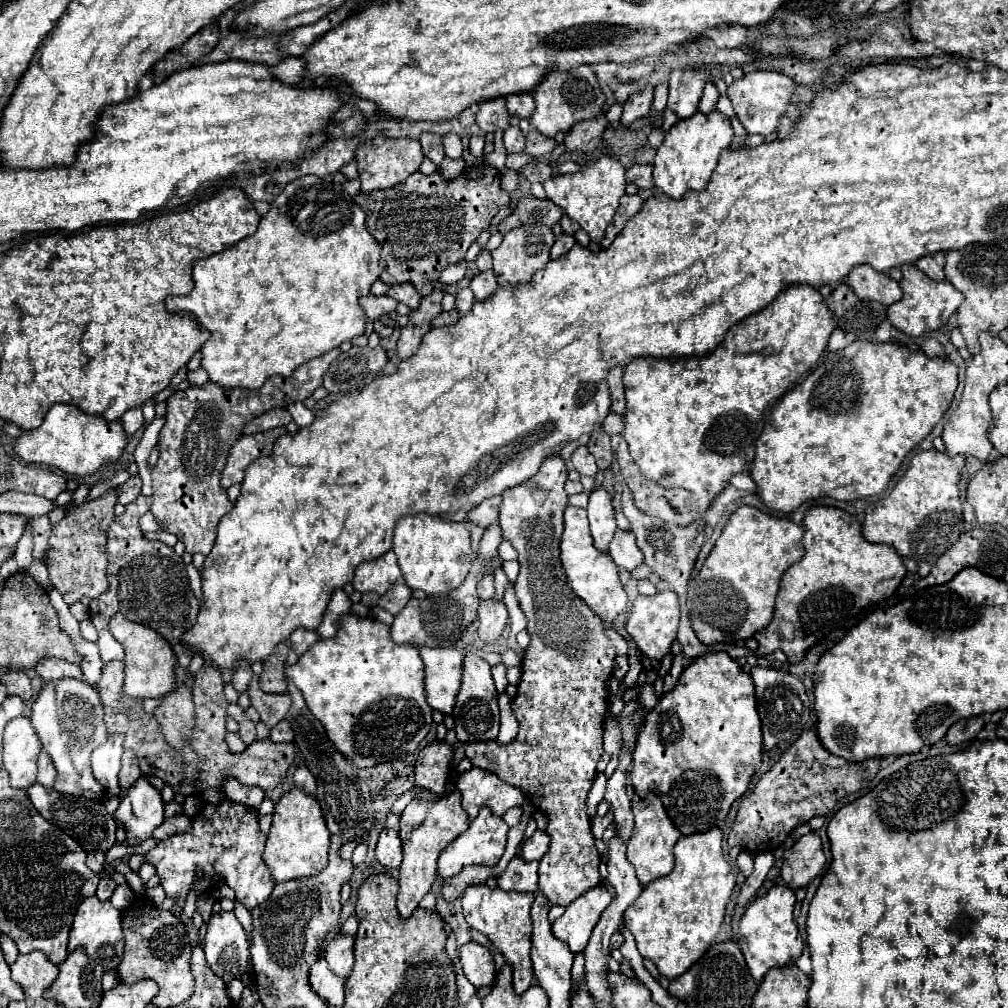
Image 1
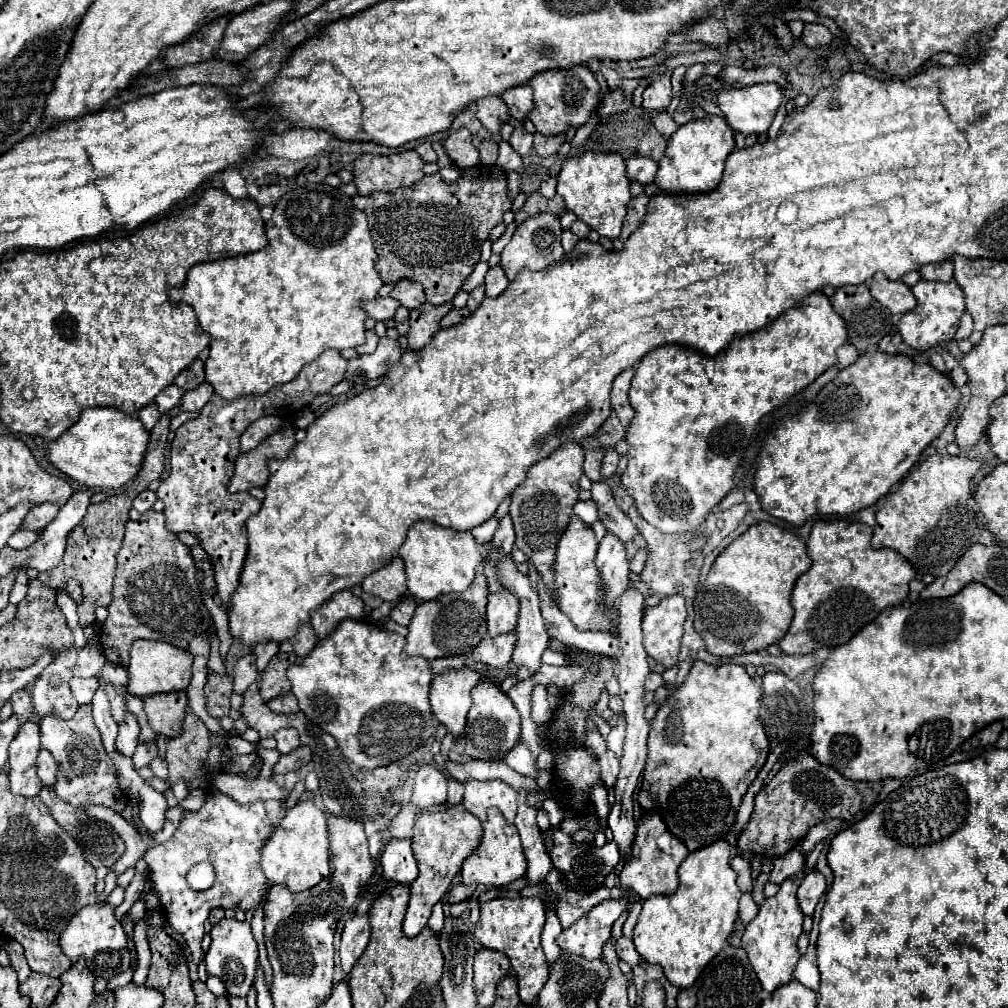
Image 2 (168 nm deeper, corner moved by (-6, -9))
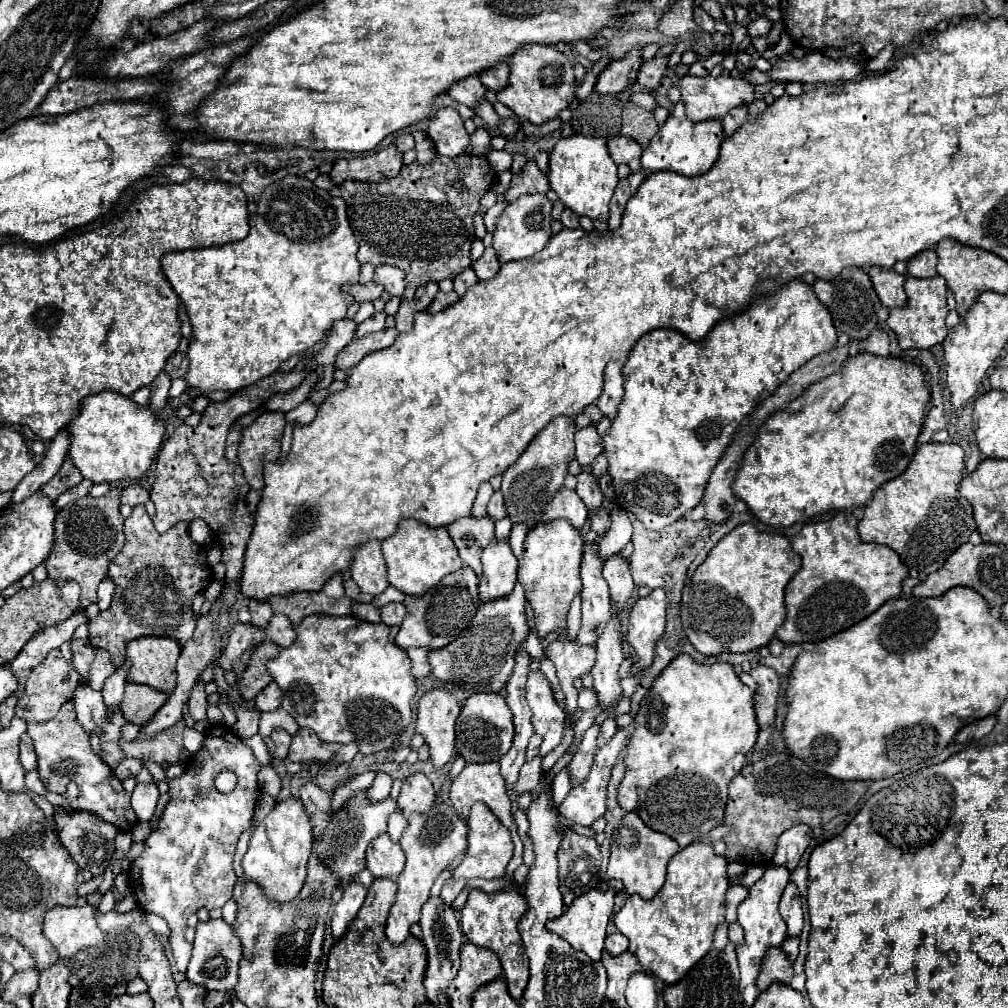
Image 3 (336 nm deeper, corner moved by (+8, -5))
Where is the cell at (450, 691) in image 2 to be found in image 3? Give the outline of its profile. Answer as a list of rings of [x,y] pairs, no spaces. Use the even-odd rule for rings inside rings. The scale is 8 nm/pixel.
[[[433,688],[425,692],[417,704],[417,732],[421,732],[425,736],[425,742],[429,744],[431,760],[435,768],[441,768],[443,764],[447,764],[455,752],[455,720],[459,716],[459,710],[461,708],[457,698],[443,688]]]

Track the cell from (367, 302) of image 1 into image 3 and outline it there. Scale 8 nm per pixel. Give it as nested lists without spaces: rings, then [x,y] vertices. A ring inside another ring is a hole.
[[[369,282],[365,286],[355,284],[349,288],[349,294],[355,298],[357,304],[363,304],[363,302],[373,302],[373,300],[381,298],[383,288],[381,288],[381,284],[375,284],[375,282]]]

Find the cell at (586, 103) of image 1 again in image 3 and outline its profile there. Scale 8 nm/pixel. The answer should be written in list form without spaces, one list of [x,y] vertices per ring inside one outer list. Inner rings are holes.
[[[539,44],[525,46],[521,48],[521,52],[511,56],[509,68],[511,68],[509,86],[497,92],[497,98],[507,108],[511,108],[519,118],[529,120],[531,124],[539,126],[557,118],[559,112],[569,108],[569,104],[575,98],[577,80],[573,74],[573,66],[567,60],[567,56],[555,50],[553,46],[539,46]]]

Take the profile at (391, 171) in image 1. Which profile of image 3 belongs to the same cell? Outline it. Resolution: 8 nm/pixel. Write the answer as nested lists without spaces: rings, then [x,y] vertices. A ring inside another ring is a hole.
[[[394,144],[385,150],[379,150],[377,154],[357,156],[357,158],[343,158],[333,164],[333,170],[329,172],[331,180],[335,184],[341,184],[345,180],[361,180],[361,182],[381,182],[385,178],[393,178],[403,168],[403,156]]]

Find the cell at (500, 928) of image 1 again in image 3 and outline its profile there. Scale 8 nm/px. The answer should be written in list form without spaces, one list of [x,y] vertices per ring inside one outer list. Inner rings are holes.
[[[507,888],[501,892],[493,892],[487,894],[483,890],[471,890],[469,898],[461,910],[461,928],[463,934],[469,938],[471,944],[475,946],[483,946],[493,950],[503,966],[505,978],[507,978],[507,988],[509,994],[513,996],[513,1000],[521,1000],[527,978],[529,978],[529,968],[527,968],[527,956],[521,944],[521,936],[519,936],[519,918],[529,910],[527,900],[523,898],[523,894],[517,888]]]

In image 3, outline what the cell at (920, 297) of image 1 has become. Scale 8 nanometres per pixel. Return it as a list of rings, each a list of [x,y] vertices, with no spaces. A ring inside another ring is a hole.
[[[907,276],[905,282],[905,292],[907,292],[907,304],[897,310],[889,310],[887,326],[897,334],[899,346],[903,350],[909,348],[931,348],[935,344],[941,344],[947,336],[947,326],[945,326],[945,316],[947,316],[947,286],[941,276],[935,278],[911,278]]]

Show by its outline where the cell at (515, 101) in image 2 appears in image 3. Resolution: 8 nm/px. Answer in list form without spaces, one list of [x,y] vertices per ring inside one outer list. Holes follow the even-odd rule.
[[[505,62],[505,64],[499,64],[499,68],[485,70],[485,72],[481,72],[479,78],[481,78],[481,82],[485,84],[487,90],[501,92],[509,84],[509,64]]]

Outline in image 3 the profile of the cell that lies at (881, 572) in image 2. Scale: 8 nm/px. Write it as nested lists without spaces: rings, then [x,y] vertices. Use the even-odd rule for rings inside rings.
[[[837,512],[831,520],[803,524],[801,532],[795,534],[791,540],[793,550],[801,556],[803,562],[799,572],[789,580],[785,588],[787,618],[775,634],[783,644],[805,644],[805,642],[819,642],[823,638],[829,638],[841,630],[851,628],[859,620],[867,618],[887,600],[901,596],[901,582],[909,574],[907,566],[889,546],[861,542],[857,532],[857,518],[845,514],[851,512]]]

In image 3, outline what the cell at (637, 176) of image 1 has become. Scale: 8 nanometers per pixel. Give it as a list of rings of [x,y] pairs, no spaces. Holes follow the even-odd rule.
[[[625,136],[609,138],[607,146],[609,146],[609,154],[611,154],[611,158],[617,166],[619,164],[629,164],[633,158],[639,158],[641,152],[643,152],[641,146],[637,146],[635,140],[629,140]]]

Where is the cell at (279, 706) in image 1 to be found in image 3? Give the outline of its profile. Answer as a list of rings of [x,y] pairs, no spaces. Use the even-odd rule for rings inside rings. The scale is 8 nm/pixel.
[[[271,682],[267,688],[263,688],[257,698],[255,698],[255,706],[261,710],[261,712],[271,712],[271,710],[277,710],[281,706],[281,688],[277,686],[277,682]]]

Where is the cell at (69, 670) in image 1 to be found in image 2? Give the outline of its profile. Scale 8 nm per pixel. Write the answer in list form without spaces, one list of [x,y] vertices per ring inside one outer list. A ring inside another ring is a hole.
[[[75,678],[75,680],[71,680],[71,690],[73,690],[79,704],[91,704],[97,688],[99,688],[97,678]]]

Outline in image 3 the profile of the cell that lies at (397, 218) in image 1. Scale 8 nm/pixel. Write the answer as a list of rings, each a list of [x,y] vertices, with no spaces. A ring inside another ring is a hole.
[[[437,156],[431,164],[403,166],[399,176],[379,184],[345,180],[331,190],[347,204],[347,216],[359,242],[357,260],[373,266],[397,266],[407,276],[405,298],[425,282],[455,278],[471,266],[469,250],[475,240],[473,216],[479,198],[491,190],[495,172],[483,156]]]

